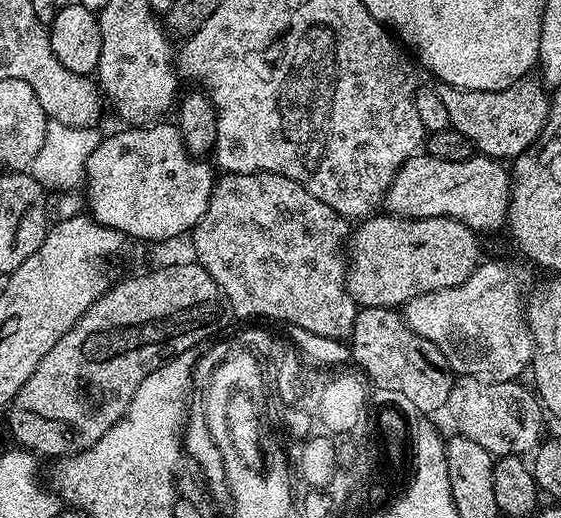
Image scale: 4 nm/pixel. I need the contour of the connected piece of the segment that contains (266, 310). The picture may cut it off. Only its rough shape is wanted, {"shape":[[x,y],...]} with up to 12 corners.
{"shape":[[221,174],[190,232],[233,316],[347,340],[349,220]]}

